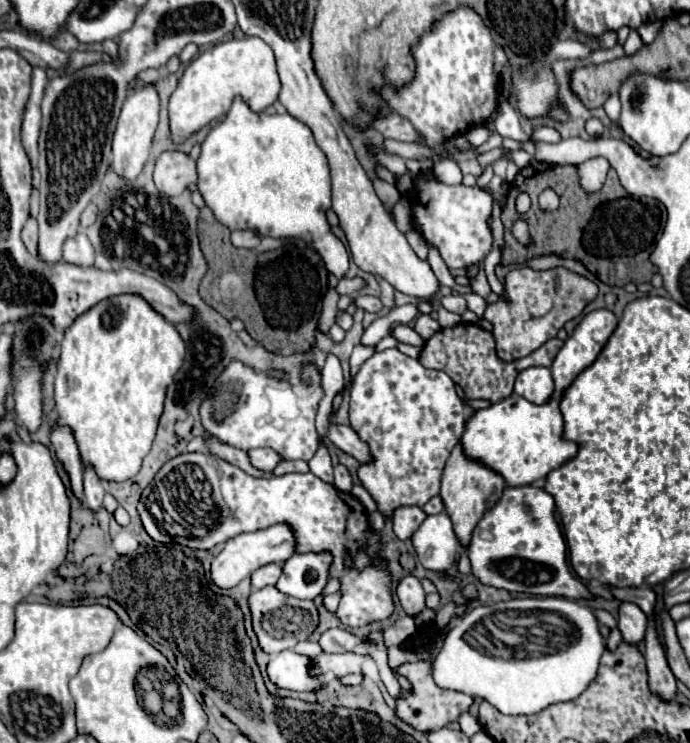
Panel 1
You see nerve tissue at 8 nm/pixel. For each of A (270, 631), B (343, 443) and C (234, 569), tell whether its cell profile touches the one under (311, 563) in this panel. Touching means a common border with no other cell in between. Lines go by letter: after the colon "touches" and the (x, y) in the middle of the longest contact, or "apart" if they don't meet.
A: touches (290, 595)
B: apart
C: touches (289, 558)

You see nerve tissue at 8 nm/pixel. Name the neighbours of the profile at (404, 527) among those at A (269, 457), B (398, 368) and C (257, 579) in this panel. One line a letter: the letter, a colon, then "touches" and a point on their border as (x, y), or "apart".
A: apart
B: touches (406, 506)
C: apart

